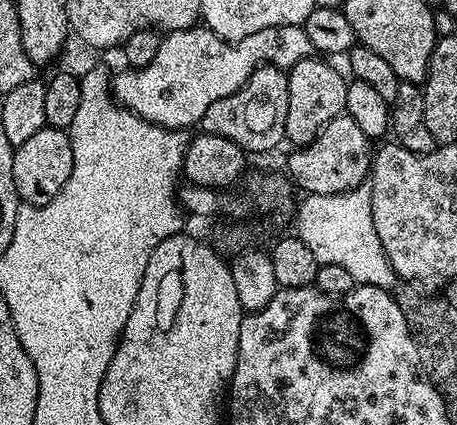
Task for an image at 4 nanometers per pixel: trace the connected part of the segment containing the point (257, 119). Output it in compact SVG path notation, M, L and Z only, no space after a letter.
M258 66L249 80L233 96L221 96L214 104L209 104L201 123L204 134L225 136L233 140L248 155L263 154L274 146L284 145L285 115L289 113L289 84L287 71L280 66Z

